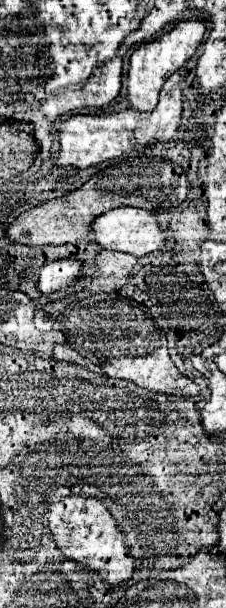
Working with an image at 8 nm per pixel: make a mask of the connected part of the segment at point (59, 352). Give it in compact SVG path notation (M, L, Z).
M66 342L64 344L58 344L54 346L54 360L62 360L62 362L70 362L70 364L78 364L78 366L84 366L84 356L76 354L74 348L70 348Z

